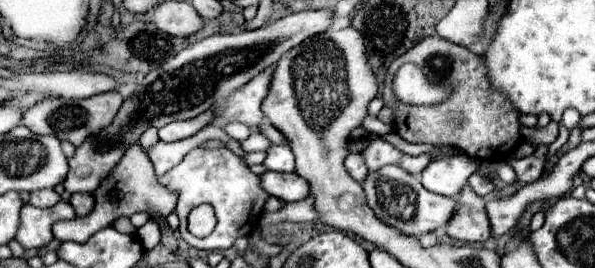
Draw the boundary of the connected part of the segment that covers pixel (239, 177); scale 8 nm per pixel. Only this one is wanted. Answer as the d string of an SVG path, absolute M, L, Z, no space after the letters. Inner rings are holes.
M205 148L191 150L175 168L171 168L167 174L159 178L159 184L179 192L179 202L175 212L181 220L179 232L183 240L197 250L209 250L209 252L227 250L235 244L237 238L251 234L255 220L259 222L263 214L263 202L269 198L269 194L259 188L259 178L247 168L247 164L237 154L225 148L223 150L205 150ZM203 202L215 208L217 226L207 238L195 238L187 230L187 214L191 212L191 208Z

